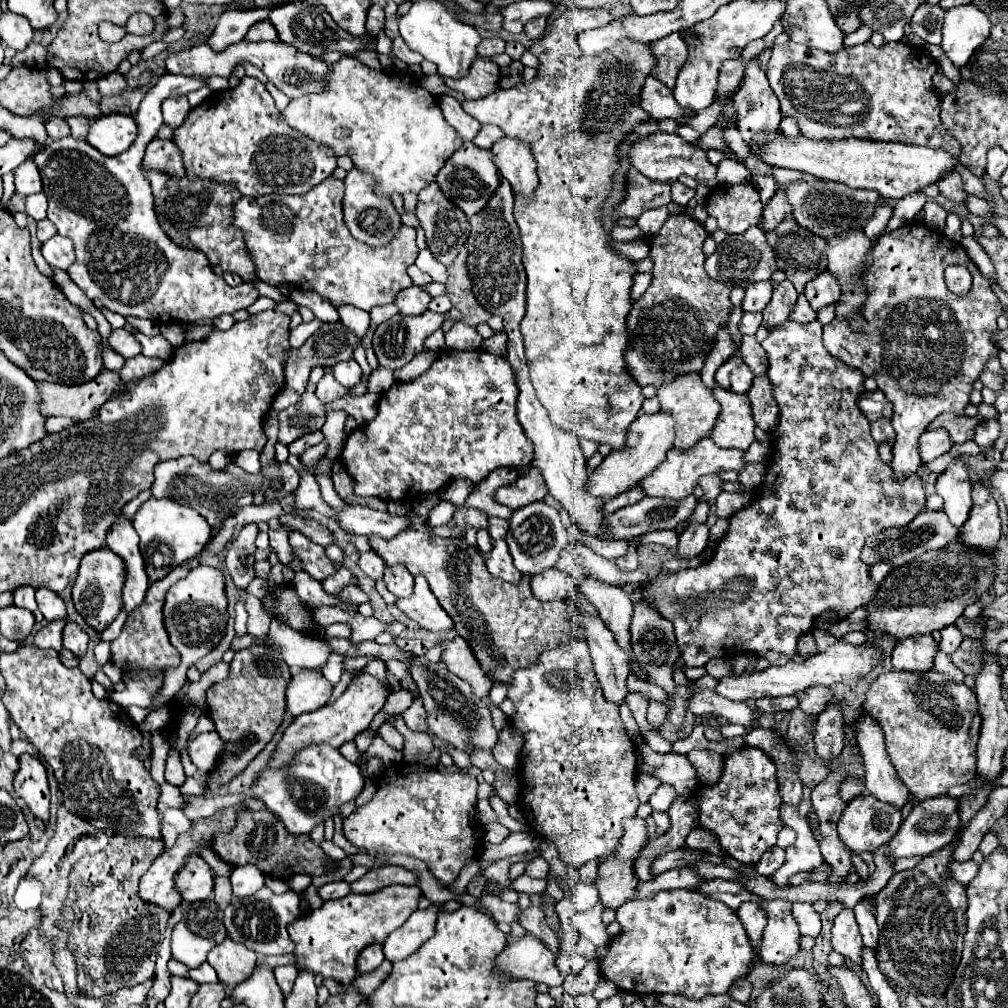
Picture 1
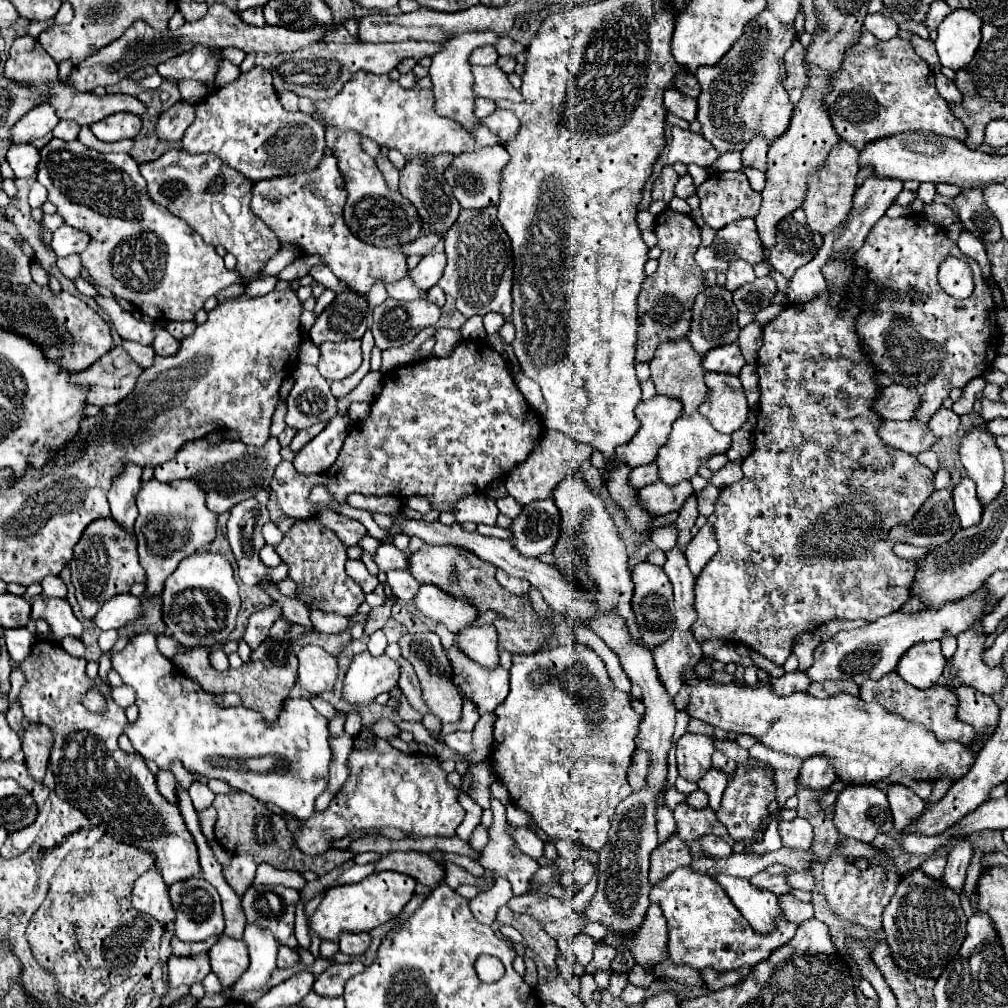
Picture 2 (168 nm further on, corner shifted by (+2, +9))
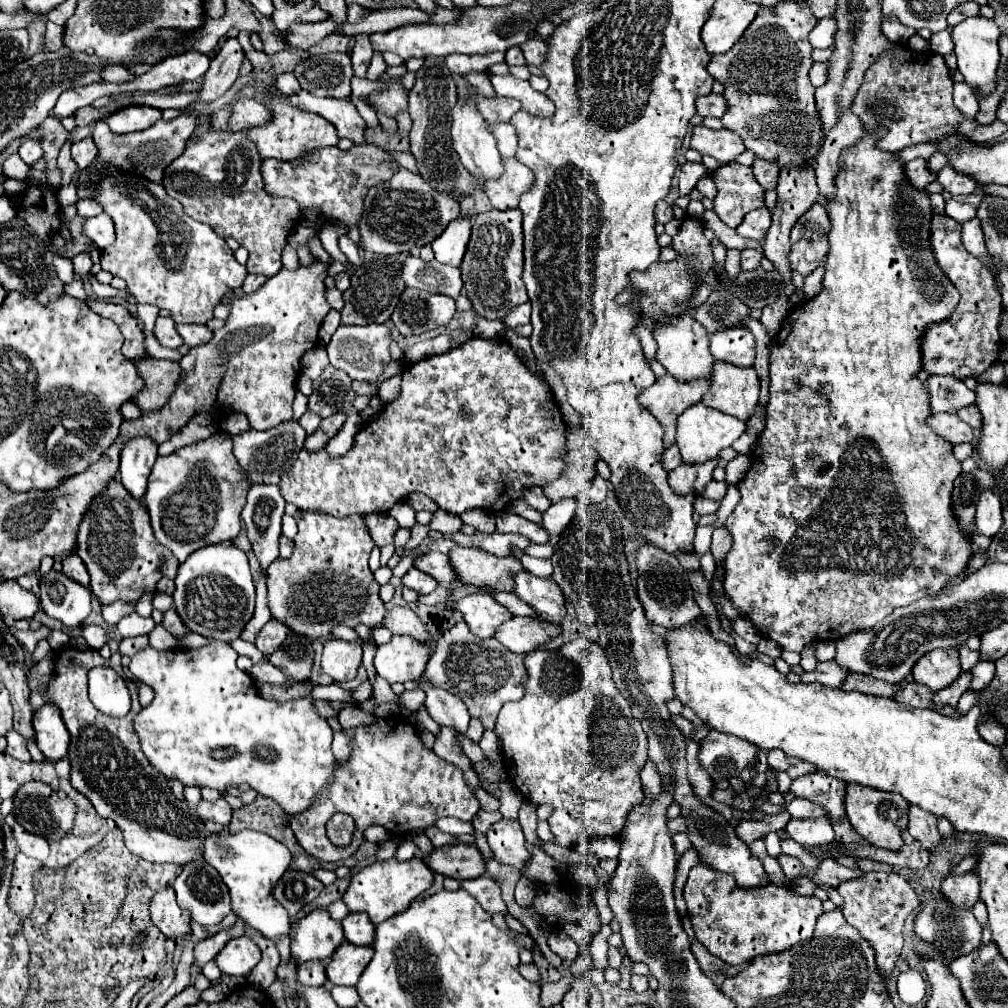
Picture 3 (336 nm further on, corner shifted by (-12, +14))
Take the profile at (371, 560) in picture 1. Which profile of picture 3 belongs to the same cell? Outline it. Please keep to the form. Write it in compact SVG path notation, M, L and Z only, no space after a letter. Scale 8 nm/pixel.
M428 553L414 561L414 565L434 577L438 583L458 583L458 575L450 569L450 557L446 553Z

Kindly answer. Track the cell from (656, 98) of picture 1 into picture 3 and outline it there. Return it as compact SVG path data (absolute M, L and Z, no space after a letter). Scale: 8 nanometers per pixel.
M710 93L706 97L698 97L696 99L696 109L702 117L722 119L722 115L726 113L726 99L722 95L716 95L716 93Z

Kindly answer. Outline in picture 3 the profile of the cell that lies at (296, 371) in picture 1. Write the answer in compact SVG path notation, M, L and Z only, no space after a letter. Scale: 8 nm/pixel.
M404 255L394 257L374 257L372 261L362 263L352 273L352 285L344 293L344 309L342 323L344 325L368 325L368 323L384 323L390 319L406 283L402 281L402 259Z

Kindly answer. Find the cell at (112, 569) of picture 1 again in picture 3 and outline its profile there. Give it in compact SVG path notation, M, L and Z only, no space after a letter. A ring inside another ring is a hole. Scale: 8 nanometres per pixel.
M116 477L106 483L106 489L90 503L90 509L80 521L76 553L88 567L92 593L104 605L114 601L138 601L146 589L156 591L160 577L174 579L180 565L170 549L158 545L154 531L150 529L146 507L140 501L134 501ZM162 557L166 559L164 567L160 567Z

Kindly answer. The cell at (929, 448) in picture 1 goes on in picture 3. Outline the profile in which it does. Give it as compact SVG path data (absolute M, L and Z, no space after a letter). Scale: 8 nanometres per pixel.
M976 405L962 407L962 409L958 411L958 417L960 417L964 423L968 423L972 429L980 429L980 427L982 427L982 415L980 415L980 411L978 411Z

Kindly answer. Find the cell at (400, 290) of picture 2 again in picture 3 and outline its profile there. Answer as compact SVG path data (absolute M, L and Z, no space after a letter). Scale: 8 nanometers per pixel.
M410 255L404 263L402 279L406 281L408 287L448 295L452 299L456 299L462 293L460 269L454 265L442 265L436 259L426 263L420 257Z

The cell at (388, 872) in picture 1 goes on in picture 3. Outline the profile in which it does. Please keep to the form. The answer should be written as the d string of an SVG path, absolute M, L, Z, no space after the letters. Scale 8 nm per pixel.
M444 845L440 849L434 849L428 857L426 863L430 865L432 871L442 873L446 877L454 879L476 879L484 875L486 871L486 861L482 853L478 851L476 845Z

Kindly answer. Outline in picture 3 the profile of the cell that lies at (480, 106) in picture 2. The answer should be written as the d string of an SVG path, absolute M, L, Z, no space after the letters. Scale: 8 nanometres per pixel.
M471 72L466 75L466 80L476 88L479 94L485 97L496 97L496 92L487 76L485 72Z

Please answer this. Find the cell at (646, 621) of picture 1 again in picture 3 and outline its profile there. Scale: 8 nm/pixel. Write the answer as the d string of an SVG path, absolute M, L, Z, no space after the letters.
M646 543L636 551L636 567L638 567L636 593L638 593L638 599L644 607L650 623L672 629L672 627L694 621L702 613L692 597L692 589L690 589L690 581L688 581L690 575L678 563L678 559L674 555L668 555L666 551Z

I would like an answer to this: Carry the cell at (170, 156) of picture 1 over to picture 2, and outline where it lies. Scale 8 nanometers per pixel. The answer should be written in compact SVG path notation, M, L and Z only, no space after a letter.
M176 102L170 110L162 112L156 122L156 136L164 142L180 142L186 128L194 120L194 106Z

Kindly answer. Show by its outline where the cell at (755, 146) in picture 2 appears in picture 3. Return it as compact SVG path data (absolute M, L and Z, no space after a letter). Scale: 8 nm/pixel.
M756 159L754 165L752 165L752 173L754 173L756 181L762 185L764 191L776 189L778 171L780 171L780 167L776 163L768 163L768 161L762 161L762 159Z

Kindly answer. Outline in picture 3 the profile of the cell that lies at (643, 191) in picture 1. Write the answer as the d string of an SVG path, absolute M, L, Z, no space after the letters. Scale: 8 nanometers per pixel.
M684 163L678 167L676 171L676 177L678 177L678 189L680 189L680 195L688 195L700 177L706 175L706 167L702 163Z

